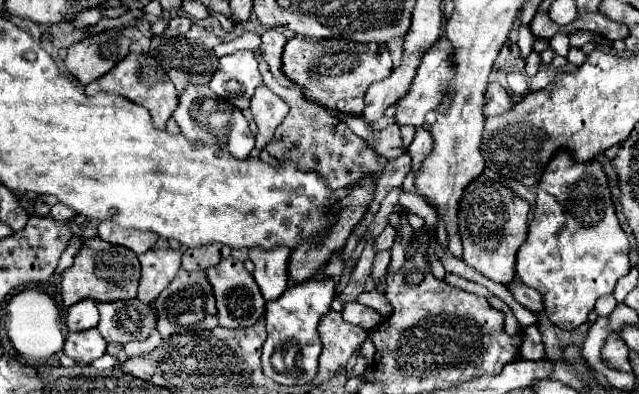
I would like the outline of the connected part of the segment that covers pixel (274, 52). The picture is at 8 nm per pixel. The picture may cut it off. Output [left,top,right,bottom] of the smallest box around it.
[260,31,294,87]

